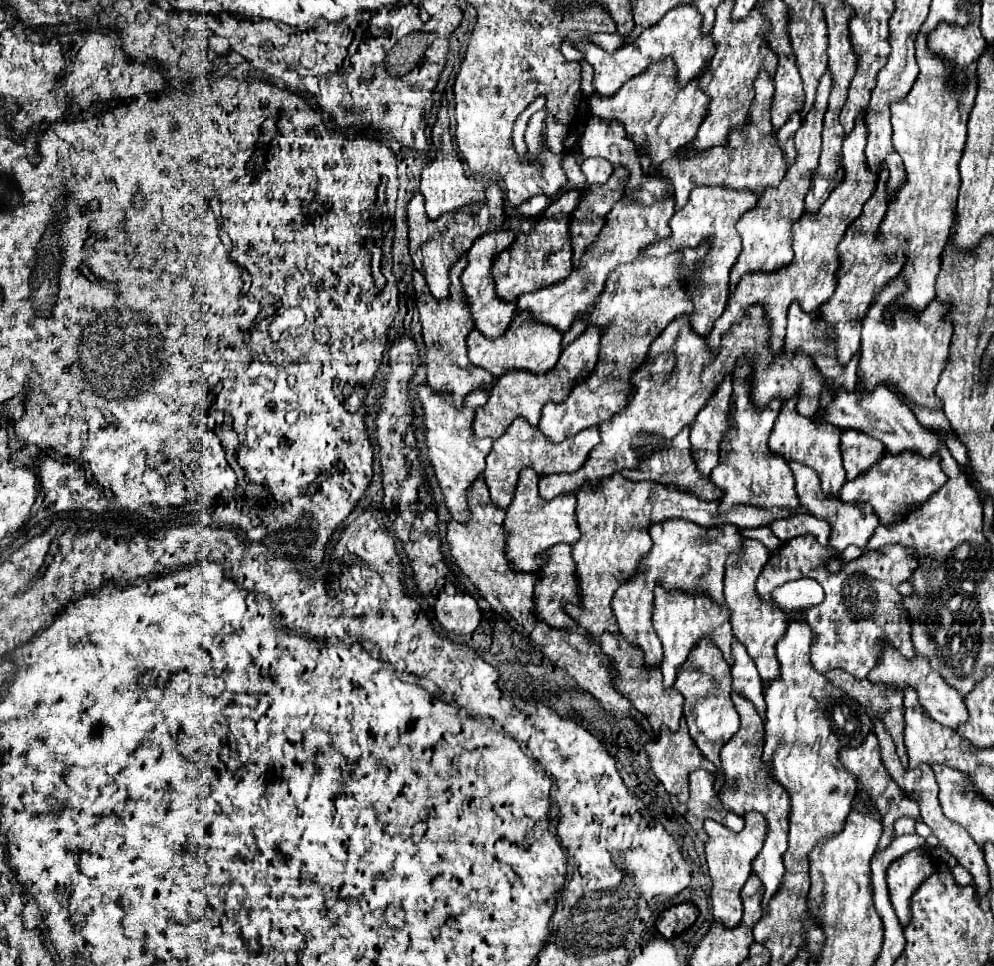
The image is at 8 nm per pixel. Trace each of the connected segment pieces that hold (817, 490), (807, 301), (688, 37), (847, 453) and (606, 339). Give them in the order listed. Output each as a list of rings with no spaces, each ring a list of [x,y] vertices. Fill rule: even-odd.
[[[792,462],[790,464],[790,470],[794,474],[794,480],[796,480],[796,494],[800,498],[800,504],[808,510],[808,514],[812,514],[814,518],[820,518],[820,520],[826,520],[830,524],[830,538],[828,538],[828,546],[836,552],[842,552],[846,546],[854,544],[858,548],[864,548],[868,544],[868,540],[872,538],[874,530],[880,526],[874,510],[866,504],[846,504],[842,500],[832,500],[832,498],[826,498],[822,494],[822,488],[820,488],[820,478],[814,474],[814,470],[810,470],[808,466],[800,466],[798,462]]]
[[[858,120],[852,134],[844,138],[842,144],[842,168],[844,168],[844,180],[832,190],[828,200],[820,206],[816,214],[804,214],[794,226],[792,226],[792,246],[794,246],[794,260],[772,274],[746,274],[734,294],[730,296],[730,306],[740,306],[742,312],[746,312],[752,304],[762,304],[766,316],[768,316],[768,330],[770,330],[770,352],[774,358],[778,358],[782,346],[784,346],[784,332],[786,332],[786,312],[792,302],[798,302],[800,308],[806,312],[814,312],[820,308],[828,298],[834,294],[836,288],[836,270],[840,266],[836,246],[842,240],[846,228],[860,216],[860,210],[864,202],[872,196],[876,186],[876,174],[872,174],[866,166],[864,156],[866,146],[866,126],[864,120]]]
[[[678,6],[674,10],[670,10],[658,24],[650,26],[648,30],[644,30],[636,42],[632,44],[624,44],[620,50],[616,50],[614,54],[606,54],[602,48],[594,46],[594,44],[584,44],[580,48],[580,52],[584,54],[584,60],[588,60],[594,66],[594,92],[598,94],[614,94],[616,90],[622,88],[624,82],[628,82],[630,78],[642,74],[648,66],[652,66],[658,58],[672,58],[674,66],[676,66],[676,82],[680,88],[684,88],[690,80],[694,80],[700,70],[704,70],[704,64],[712,58],[714,54],[714,42],[712,36],[700,34],[700,22],[702,16],[696,12],[696,8],[692,6]]]
[[[844,430],[840,438],[846,478],[852,480],[884,458],[884,444],[860,430]]]
[[[668,254],[664,258],[640,256],[632,264],[616,266],[616,270],[608,274],[608,282],[604,284],[600,298],[572,322],[568,332],[564,332],[562,344],[568,346],[586,328],[596,326],[600,330],[600,352],[592,374],[584,382],[576,384],[564,402],[548,402],[544,406],[538,428],[550,442],[558,444],[580,430],[598,426],[602,420],[612,418],[612,414],[626,406],[632,390],[630,374],[644,362],[650,344],[668,326],[668,322],[694,310],[682,288],[684,274],[678,270],[678,262],[678,254]]]

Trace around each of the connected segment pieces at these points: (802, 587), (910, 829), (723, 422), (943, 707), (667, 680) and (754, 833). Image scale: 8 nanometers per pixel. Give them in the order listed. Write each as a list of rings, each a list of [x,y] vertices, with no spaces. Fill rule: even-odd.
[[[806,578],[806,580],[794,580],[794,582],[786,582],[778,586],[772,592],[772,598],[778,602],[778,606],[784,612],[802,610],[814,604],[820,604],[824,600],[824,590],[816,580]]]
[[[898,818],[894,822],[894,838],[902,836],[902,834],[914,834],[914,824],[916,822],[910,818]]]
[[[724,378],[720,390],[708,400],[704,410],[696,416],[696,422],[690,430],[692,458],[702,476],[710,476],[712,468],[720,458],[720,438],[728,430],[732,404],[732,378]]]
[[[884,648],[882,650],[882,658],[880,658],[880,666],[876,666],[876,670],[872,670],[868,674],[868,678],[870,678],[872,684],[884,684],[884,686],[890,686],[894,690],[912,688],[918,694],[918,704],[924,710],[924,714],[928,718],[940,722],[942,726],[948,726],[948,728],[956,730],[960,724],[964,724],[968,720],[968,710],[964,706],[964,698],[952,686],[948,686],[940,678],[940,674],[936,674],[934,670],[930,670],[928,660],[924,656],[916,654],[912,660],[906,660],[896,650]]]
[[[656,588],[654,592],[654,628],[664,646],[664,662],[660,666],[664,674],[664,688],[670,688],[676,680],[678,670],[688,660],[690,652],[702,638],[708,638],[714,646],[720,648],[724,660],[732,666],[732,628],[730,612],[726,606],[718,606],[704,594],[684,594],[684,592],[666,592]]]
[[[754,812],[745,814],[743,819],[744,830],[742,832],[732,832],[714,820],[704,822],[704,830],[708,834],[706,862],[708,862],[708,870],[710,870],[710,878],[712,878],[712,894],[710,894],[712,914],[714,914],[714,920],[720,920],[728,928],[738,926],[742,920],[740,890],[752,872],[750,862],[756,858],[756,852],[762,850],[764,836],[766,836],[766,824],[760,814],[754,814]]]

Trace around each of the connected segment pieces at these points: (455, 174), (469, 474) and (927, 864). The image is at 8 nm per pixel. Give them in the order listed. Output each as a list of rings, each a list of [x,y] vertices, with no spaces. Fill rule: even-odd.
[[[442,98],[438,118],[432,126],[432,144],[436,148],[436,156],[434,156],[434,160],[430,160],[424,166],[422,176],[420,176],[420,192],[426,200],[426,214],[430,218],[438,218],[446,212],[460,210],[466,204],[484,202],[484,186],[474,176],[466,176],[462,160],[460,160],[458,152],[454,150],[454,144],[452,144],[452,138],[448,132],[448,102],[446,102],[446,98]]]
[[[418,384],[418,400],[422,404],[424,416],[422,416],[422,424],[424,424],[424,444],[426,444],[426,458],[432,464],[434,476],[438,480],[438,486],[444,494],[446,506],[454,506],[448,508],[452,512],[452,516],[458,522],[466,522],[466,490],[470,488],[470,484],[476,480],[476,476],[480,476],[484,472],[484,458],[488,456],[490,448],[492,448],[492,440],[478,440],[472,434],[472,418],[474,418],[474,410],[478,406],[484,406],[484,402],[488,400],[488,390],[474,390],[472,394],[468,394],[468,398],[464,398],[464,406],[460,410],[456,410],[456,406],[452,406],[452,402],[448,402],[448,398],[444,398],[444,394],[436,394],[434,390],[430,390],[430,386]]]
[[[920,848],[912,850],[898,860],[894,860],[888,868],[888,890],[890,902],[902,922],[902,926],[910,920],[910,896],[912,892],[934,872],[934,862],[930,856],[922,854]]]

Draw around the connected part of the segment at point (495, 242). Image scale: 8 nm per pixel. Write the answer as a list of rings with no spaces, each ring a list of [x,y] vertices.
[[[498,230],[498,232],[484,234],[484,236],[476,238],[476,242],[472,244],[472,248],[468,250],[468,268],[464,268],[464,272],[462,272],[462,276],[460,276],[460,280],[462,280],[462,290],[464,290],[464,296],[466,296],[470,314],[472,314],[472,318],[474,318],[474,326],[476,326],[476,330],[480,330],[482,334],[486,334],[488,338],[496,338],[496,336],[504,334],[504,330],[508,328],[510,320],[512,320],[514,314],[516,314],[514,302],[504,302],[504,300],[500,300],[500,298],[494,294],[492,276],[490,276],[490,264],[492,264],[494,254],[502,252],[504,248],[508,248],[508,246],[512,244],[514,236],[516,236],[514,232]]]

